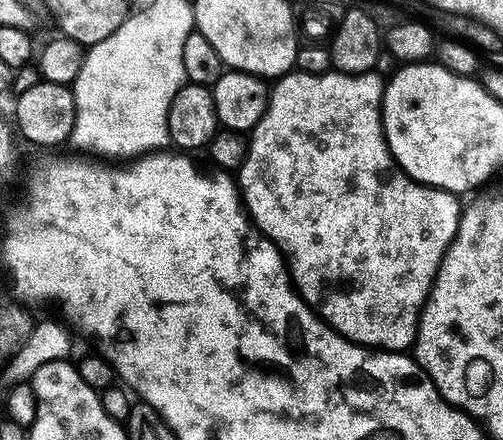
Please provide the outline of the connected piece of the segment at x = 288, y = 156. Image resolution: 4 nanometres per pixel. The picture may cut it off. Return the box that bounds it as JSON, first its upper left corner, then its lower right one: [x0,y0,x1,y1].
[238,69,462,353]

